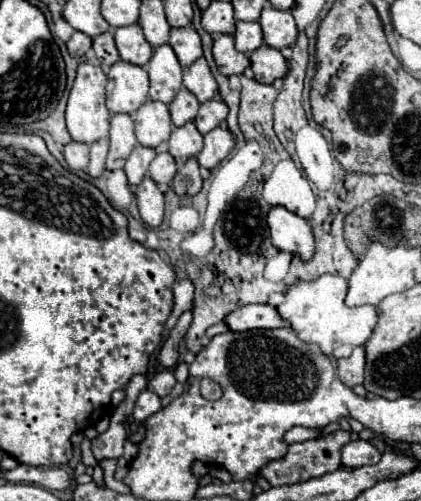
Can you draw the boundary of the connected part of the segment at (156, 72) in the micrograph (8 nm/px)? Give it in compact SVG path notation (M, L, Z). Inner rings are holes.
M168 43L156 47L146 69L150 75L150 99L170 103L182 89L182 67L174 49Z

